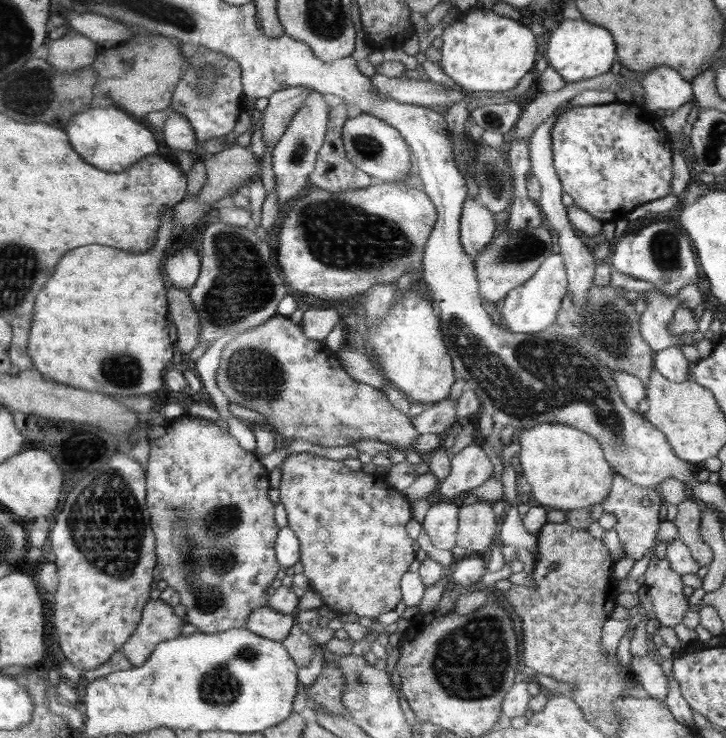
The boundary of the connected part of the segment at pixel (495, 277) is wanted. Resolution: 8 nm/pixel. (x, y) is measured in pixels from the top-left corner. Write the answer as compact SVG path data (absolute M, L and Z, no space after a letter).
M504 224L495 233L493 239L476 255L474 259L474 272L476 272L479 284L479 293L488 302L498 302L517 286L530 280L552 255L552 235L550 228L540 225L538 228L525 228L524 230L511 230Z

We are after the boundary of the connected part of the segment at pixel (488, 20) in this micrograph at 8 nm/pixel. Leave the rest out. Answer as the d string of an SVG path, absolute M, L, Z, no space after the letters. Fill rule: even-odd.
M472 8L442 31L441 68L452 80L466 91L504 92L516 88L518 82L528 74L536 72L537 38L530 30L492 9Z

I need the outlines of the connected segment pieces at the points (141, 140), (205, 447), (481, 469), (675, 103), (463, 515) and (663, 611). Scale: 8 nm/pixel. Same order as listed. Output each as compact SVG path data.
M95 104L85 111L77 111L72 121L64 127L68 142L72 150L81 160L110 173L124 173L138 161L148 155L154 155L158 149L152 132L149 128L138 124L129 114L117 107L102 107Z
M184 414L181 419L168 423L166 435L149 439L149 457L146 472L146 502L150 512L150 528L156 536L156 556L158 564L162 566L160 576L168 587L174 588L180 597L180 604L186 607L185 623L196 626L203 634L214 634L231 629L242 629L248 623L248 617L254 608L266 607L268 595L266 589L271 586L276 578L276 573L281 569L280 563L275 557L275 540L280 530L282 517L279 509L268 499L269 472L260 463L254 453L247 451L239 445L239 442L229 432L224 432L216 422L194 415Z
M471 444L451 456L452 470L439 482L437 498L451 500L459 495L468 495L484 484L494 467L482 447Z
M658 66L640 80L645 90L643 106L654 116L659 117L666 110L676 111L694 98L692 82L682 78L672 68Z
M478 500L470 505L461 505L458 511L459 525L457 530L456 544L467 550L468 555L486 555L492 547L492 540L496 534L498 524L489 500Z
M652 555L645 572L647 588L656 619L664 627L676 627L689 611L689 600L682 593L681 576L670 568L670 563Z

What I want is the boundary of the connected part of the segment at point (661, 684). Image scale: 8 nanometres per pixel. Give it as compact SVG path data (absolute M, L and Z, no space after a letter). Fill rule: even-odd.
M632 655L630 672L650 696L660 701L668 694L668 680L660 665L647 656Z

